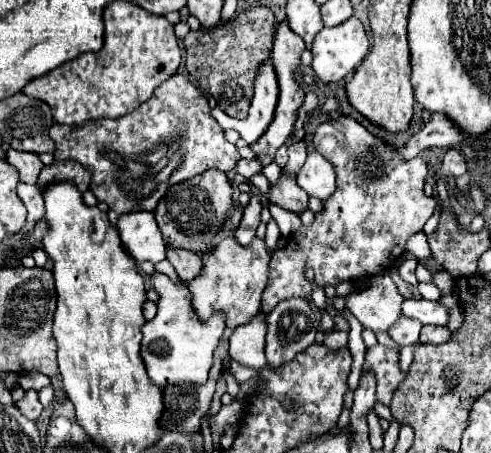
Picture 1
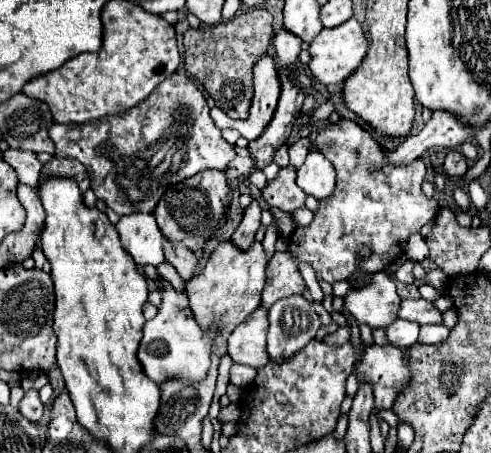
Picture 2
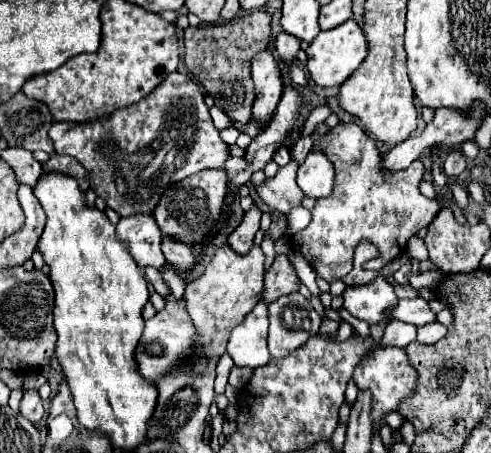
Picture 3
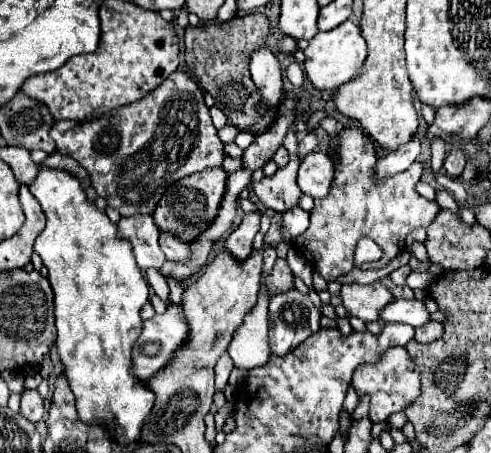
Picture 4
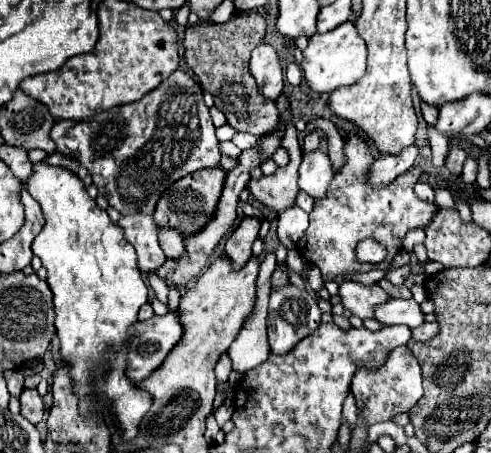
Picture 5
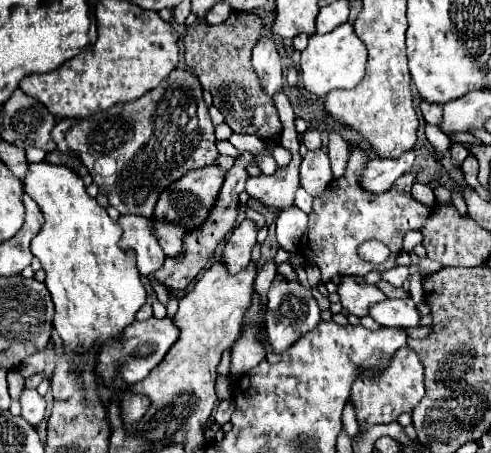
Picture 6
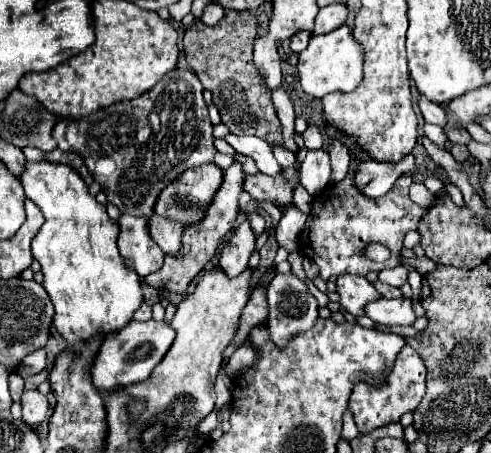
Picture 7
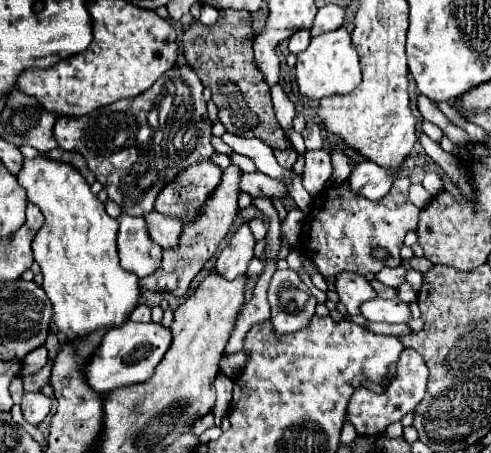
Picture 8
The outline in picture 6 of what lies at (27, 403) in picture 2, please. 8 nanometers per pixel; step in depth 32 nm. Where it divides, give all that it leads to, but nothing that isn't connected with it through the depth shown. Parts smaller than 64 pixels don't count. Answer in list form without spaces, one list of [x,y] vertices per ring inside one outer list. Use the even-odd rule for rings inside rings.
[[[24,390],[20,396],[20,404],[22,404],[22,418],[28,420],[32,426],[44,420],[46,400],[36,390]]]

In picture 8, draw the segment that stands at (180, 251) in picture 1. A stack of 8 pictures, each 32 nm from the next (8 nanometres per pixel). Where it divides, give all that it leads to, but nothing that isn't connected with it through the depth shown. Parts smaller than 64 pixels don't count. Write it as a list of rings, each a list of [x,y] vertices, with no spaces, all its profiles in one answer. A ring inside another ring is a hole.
[[[156,210],[144,214],[148,232],[152,236],[152,240],[156,240],[156,244],[160,244],[162,248],[174,248],[178,244],[180,232],[182,232],[182,220],[176,220],[172,216],[164,216]]]

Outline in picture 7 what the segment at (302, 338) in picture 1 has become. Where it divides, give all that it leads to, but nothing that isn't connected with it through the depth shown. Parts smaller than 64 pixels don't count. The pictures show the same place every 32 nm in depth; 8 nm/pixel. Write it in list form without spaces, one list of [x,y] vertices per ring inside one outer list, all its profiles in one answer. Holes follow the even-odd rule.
[[[276,272],[276,276],[268,286],[268,304],[270,304],[268,326],[272,332],[272,340],[276,340],[276,344],[284,344],[284,340],[290,340],[292,336],[296,336],[296,332],[308,330],[318,318],[316,298],[308,292],[306,284],[292,272],[290,274]]]

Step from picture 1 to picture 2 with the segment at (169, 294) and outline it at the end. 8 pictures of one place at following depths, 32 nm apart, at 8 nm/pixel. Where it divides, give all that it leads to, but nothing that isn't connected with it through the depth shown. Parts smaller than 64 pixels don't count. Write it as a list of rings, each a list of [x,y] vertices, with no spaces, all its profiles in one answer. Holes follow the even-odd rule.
[[[162,280],[162,286],[162,306],[158,308],[158,314],[146,322],[144,336],[138,346],[138,362],[142,372],[154,382],[164,382],[168,378],[202,380],[210,368],[210,346],[218,330],[198,328],[196,320],[192,320],[192,314],[188,312],[186,292],[178,294],[166,280]]]

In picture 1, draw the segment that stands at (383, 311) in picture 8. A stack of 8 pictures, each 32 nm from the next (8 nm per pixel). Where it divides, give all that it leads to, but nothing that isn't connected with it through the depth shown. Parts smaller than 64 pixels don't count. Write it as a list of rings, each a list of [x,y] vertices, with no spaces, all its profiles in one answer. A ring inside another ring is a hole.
[[[404,300],[402,304],[402,316],[414,318],[422,324],[434,324],[434,326],[446,326],[448,322],[448,308],[440,306],[438,302],[430,300]]]

